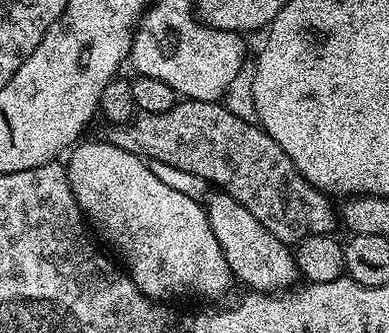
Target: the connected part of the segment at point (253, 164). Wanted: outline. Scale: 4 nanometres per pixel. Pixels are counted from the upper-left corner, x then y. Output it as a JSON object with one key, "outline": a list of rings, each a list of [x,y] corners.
{"outline":[[[181,98],[175,106],[171,106],[171,110],[163,110],[163,114],[141,112],[123,124],[109,124],[107,130],[108,143],[119,146],[119,150],[127,150],[131,154],[144,157],[146,161],[158,159],[168,166],[178,167],[179,170],[200,177],[206,185],[235,198],[235,202],[239,202],[239,206],[247,209],[254,218],[259,218],[259,222],[263,222],[263,226],[271,230],[271,234],[275,234],[279,242],[296,246],[303,238],[331,236],[338,231],[339,212],[335,204],[332,204],[334,201],[298,174],[283,146],[279,146],[275,138],[265,133],[264,128],[237,118],[224,103]]]}

